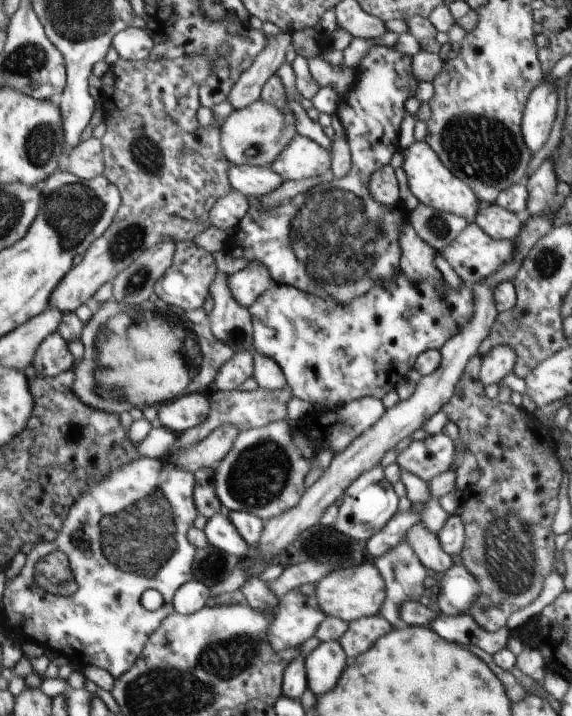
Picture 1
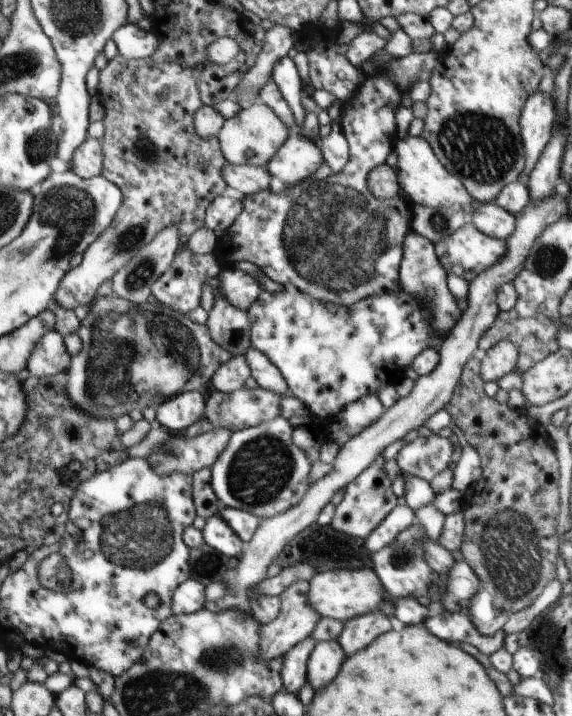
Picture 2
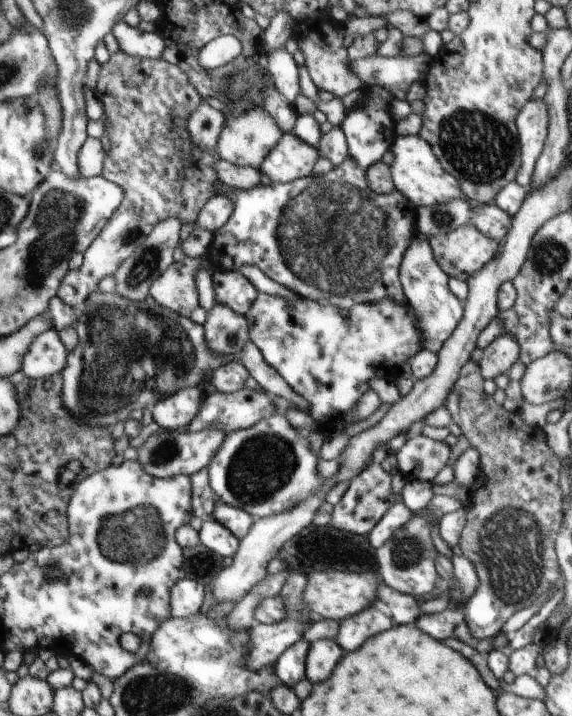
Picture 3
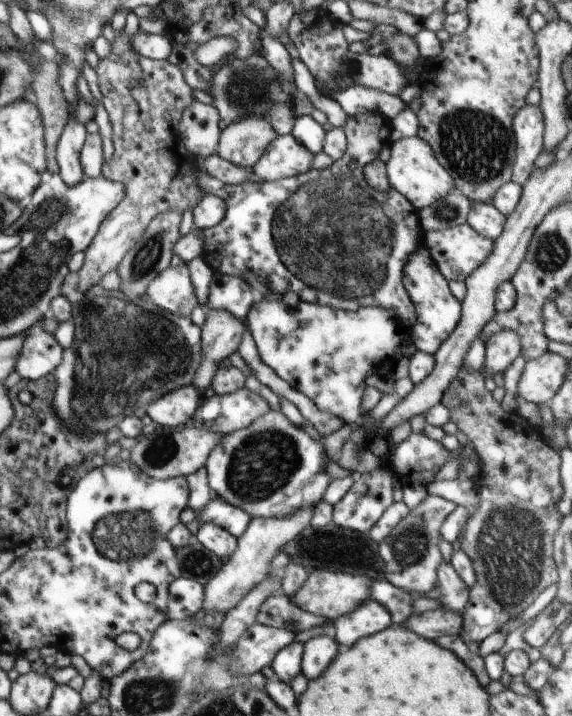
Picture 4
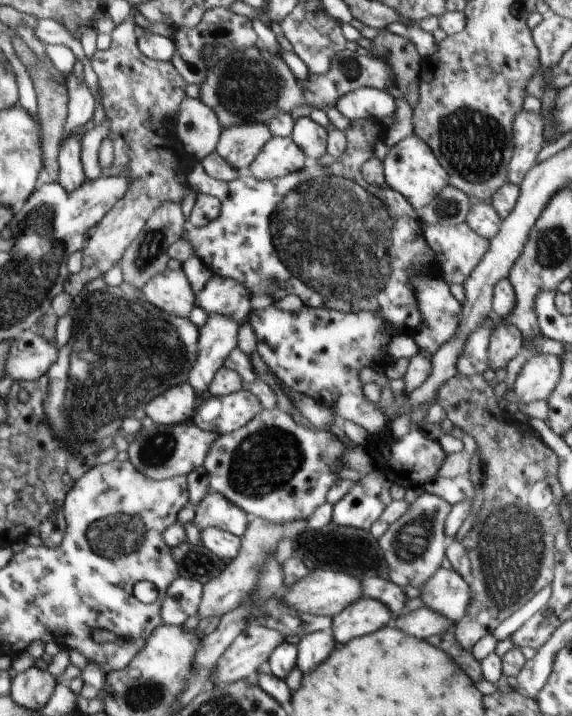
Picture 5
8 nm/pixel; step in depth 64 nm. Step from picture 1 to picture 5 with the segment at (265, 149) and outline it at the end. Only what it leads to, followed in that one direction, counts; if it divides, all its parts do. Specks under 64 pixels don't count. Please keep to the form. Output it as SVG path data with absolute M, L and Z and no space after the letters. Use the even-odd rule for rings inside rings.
M240 123L223 129L216 152L236 170L248 168L272 137L266 123Z

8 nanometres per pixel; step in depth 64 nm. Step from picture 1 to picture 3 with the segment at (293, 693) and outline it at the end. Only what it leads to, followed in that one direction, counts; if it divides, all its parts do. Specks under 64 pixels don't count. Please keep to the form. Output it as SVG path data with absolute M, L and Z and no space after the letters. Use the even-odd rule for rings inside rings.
M300 639L275 660L275 673L281 684L293 688L297 682L306 678L305 662L310 647L310 642Z

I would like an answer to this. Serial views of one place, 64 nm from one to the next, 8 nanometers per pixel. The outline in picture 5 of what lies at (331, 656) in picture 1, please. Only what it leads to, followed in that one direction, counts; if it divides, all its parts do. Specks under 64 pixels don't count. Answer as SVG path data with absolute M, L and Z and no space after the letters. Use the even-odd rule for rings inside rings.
M329 630L304 635L297 644L297 667L304 675L311 673L325 662L336 646L338 644Z

